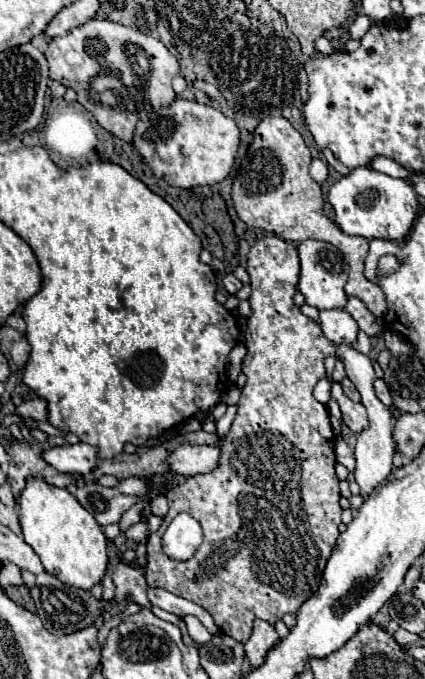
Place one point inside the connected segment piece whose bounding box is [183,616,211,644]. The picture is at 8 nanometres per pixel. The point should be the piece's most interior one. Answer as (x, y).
(196, 629)

